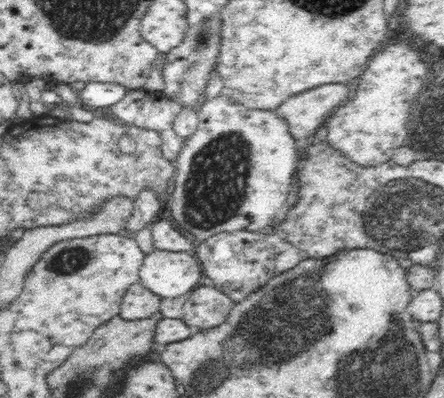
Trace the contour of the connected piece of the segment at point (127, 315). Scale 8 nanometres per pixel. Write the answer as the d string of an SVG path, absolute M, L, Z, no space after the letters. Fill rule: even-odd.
M136 282L124 293L119 315L124 320L150 318L159 311L161 300L162 297L142 286L141 282Z

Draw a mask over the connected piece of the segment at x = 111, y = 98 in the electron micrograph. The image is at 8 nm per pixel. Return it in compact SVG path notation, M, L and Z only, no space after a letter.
M87 82L82 90L78 91L78 103L96 106L98 112L106 110L113 104L124 99L130 88L112 82Z

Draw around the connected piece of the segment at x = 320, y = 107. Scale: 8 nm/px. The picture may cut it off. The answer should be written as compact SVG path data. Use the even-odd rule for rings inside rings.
M323 84L287 98L275 108L286 122L292 138L299 140L306 133L326 122L334 108L344 103L350 92L345 84Z

